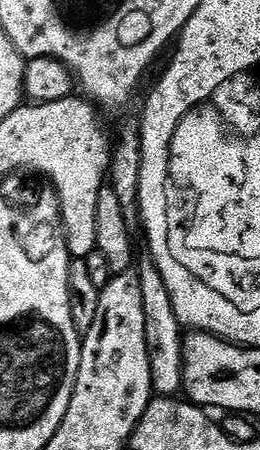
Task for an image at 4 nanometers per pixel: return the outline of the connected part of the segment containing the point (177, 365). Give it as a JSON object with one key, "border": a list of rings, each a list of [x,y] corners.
{"border":[[[145,256],[137,271],[141,278],[142,306],[145,308],[146,344],[150,354],[151,383],[160,395],[176,395],[183,386],[183,327],[173,310],[172,296],[155,261]]]}

